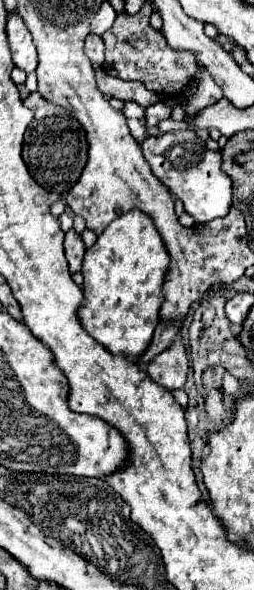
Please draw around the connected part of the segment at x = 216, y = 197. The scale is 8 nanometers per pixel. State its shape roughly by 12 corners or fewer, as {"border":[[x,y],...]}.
{"border":[[196,132],[146,138],[152,174],[196,222],[226,216],[222,154]]}

